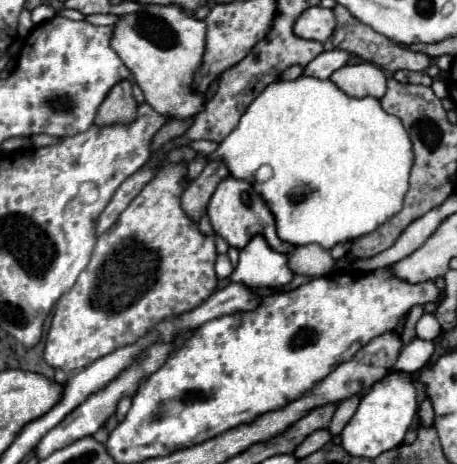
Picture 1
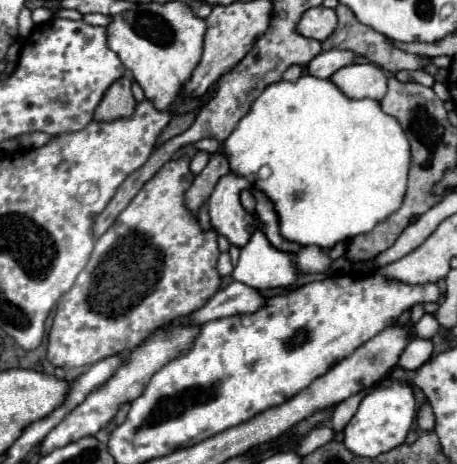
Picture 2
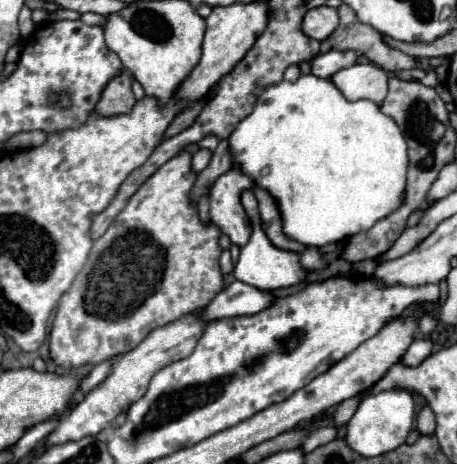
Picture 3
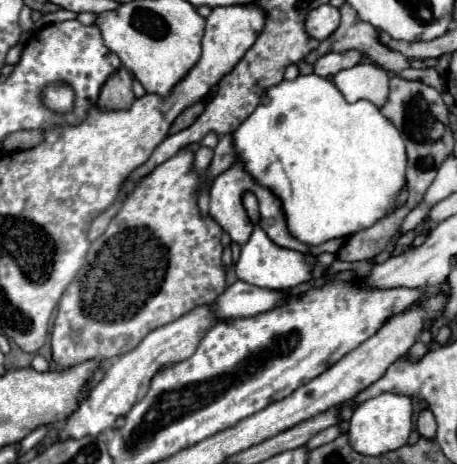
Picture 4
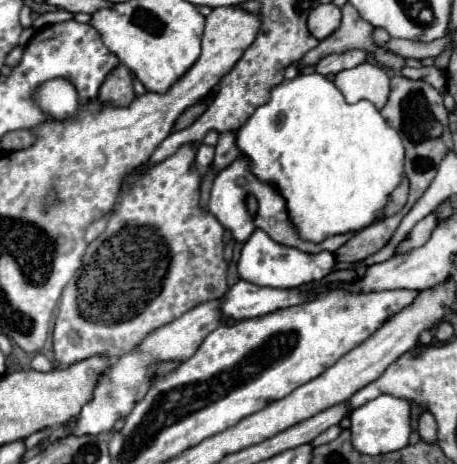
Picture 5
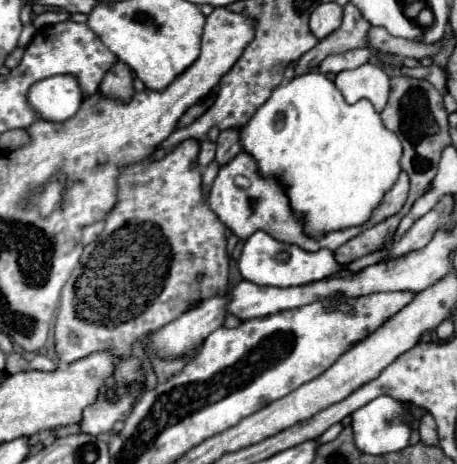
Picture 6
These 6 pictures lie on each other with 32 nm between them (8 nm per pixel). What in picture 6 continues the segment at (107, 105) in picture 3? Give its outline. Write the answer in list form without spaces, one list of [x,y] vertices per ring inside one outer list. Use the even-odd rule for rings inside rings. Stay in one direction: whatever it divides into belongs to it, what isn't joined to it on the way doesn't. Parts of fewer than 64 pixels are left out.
[[[116,62],[104,76],[102,84],[100,84],[100,92],[104,92],[104,96],[112,96],[116,100],[128,102],[134,94],[132,88],[132,70],[124,64],[124,62]]]

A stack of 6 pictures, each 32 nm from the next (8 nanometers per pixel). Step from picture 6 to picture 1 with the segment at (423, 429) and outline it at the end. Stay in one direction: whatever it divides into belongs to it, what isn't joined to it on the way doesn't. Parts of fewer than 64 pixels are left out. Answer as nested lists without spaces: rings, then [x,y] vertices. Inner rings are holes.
[[[428,398],[420,404],[418,418],[420,418],[420,426],[424,426],[424,428],[428,428],[428,426],[434,424],[434,410],[432,410],[432,404],[430,404]]]

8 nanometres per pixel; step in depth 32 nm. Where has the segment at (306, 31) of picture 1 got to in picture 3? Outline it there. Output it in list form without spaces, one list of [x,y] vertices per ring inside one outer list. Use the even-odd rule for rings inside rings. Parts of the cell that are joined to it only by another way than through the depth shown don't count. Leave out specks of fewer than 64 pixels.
[[[318,6],[312,8],[302,22],[302,30],[306,36],[314,40],[326,40],[338,26],[338,10],[330,6]]]

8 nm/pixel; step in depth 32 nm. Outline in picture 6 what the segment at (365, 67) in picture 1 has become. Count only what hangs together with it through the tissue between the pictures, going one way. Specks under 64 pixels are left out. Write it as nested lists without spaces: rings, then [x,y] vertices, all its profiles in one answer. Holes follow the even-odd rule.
[[[364,64],[356,70],[344,70],[336,74],[336,86],[346,98],[346,102],[358,102],[360,98],[368,98],[376,112],[382,112],[388,102],[390,78],[376,64]]]

